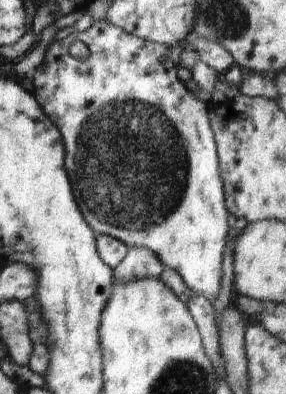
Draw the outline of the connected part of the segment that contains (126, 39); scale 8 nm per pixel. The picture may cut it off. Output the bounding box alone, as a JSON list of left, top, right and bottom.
[29,19,230,302]

